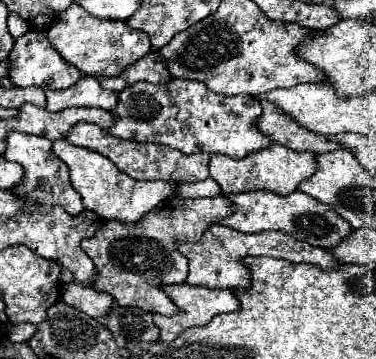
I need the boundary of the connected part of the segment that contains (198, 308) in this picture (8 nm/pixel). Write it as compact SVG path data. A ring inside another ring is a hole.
M188 283L164 285L162 289L172 299L172 303L178 307L178 313L170 315L170 317L154 313L154 323L160 329L160 339L166 341L166 343L174 341L182 331L186 331L190 327L202 327L202 325L206 325L214 315L230 313L230 311L240 309L238 299L234 297L232 289L208 289L208 287L200 287L200 285L188 285Z

